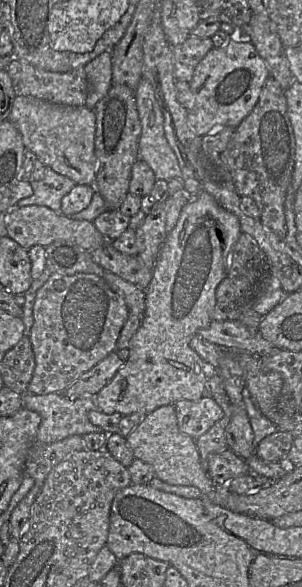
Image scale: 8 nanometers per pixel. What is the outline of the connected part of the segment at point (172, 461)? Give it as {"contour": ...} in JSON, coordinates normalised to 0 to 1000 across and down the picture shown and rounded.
{"contour":[[[579,690],[533,692],[487,705],[414,748],[444,779],[510,797],[513,813],[563,826],[646,828],[695,853],[755,855],[765,836],[752,826],[725,826],[692,813],[666,787],[649,751],[596,734]]]}

